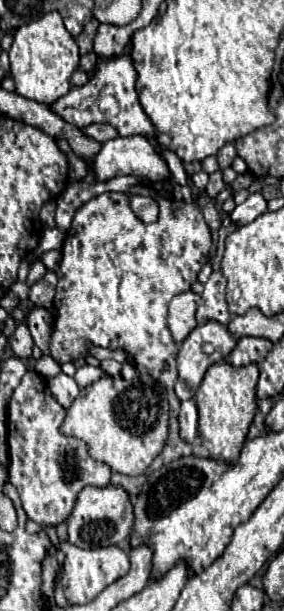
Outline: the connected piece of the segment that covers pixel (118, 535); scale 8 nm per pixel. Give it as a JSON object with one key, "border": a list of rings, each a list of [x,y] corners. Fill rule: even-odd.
{"border":[[[112,483],[106,487],[88,485],[78,495],[76,507],[68,517],[68,541],[82,549],[122,545],[130,537],[132,527],[134,527],[134,505],[124,487]]]}

